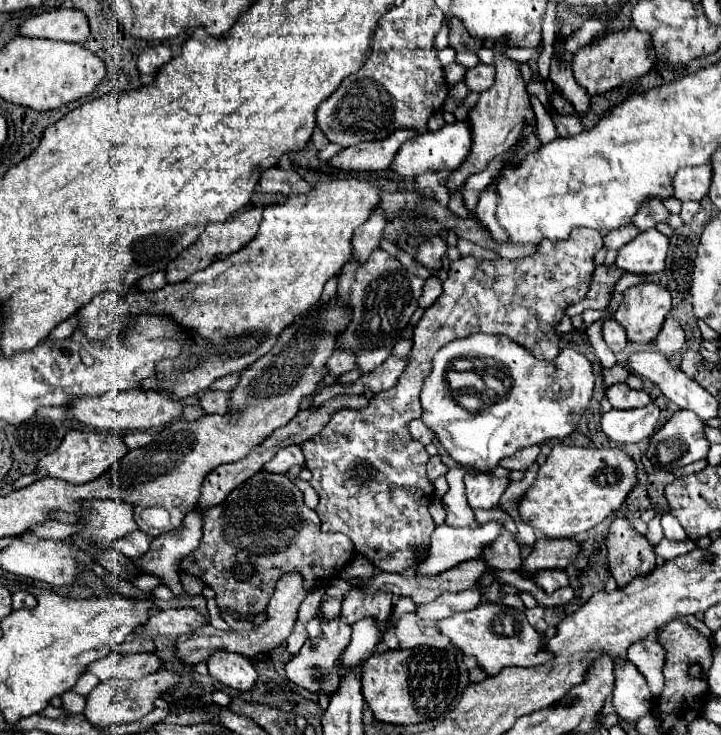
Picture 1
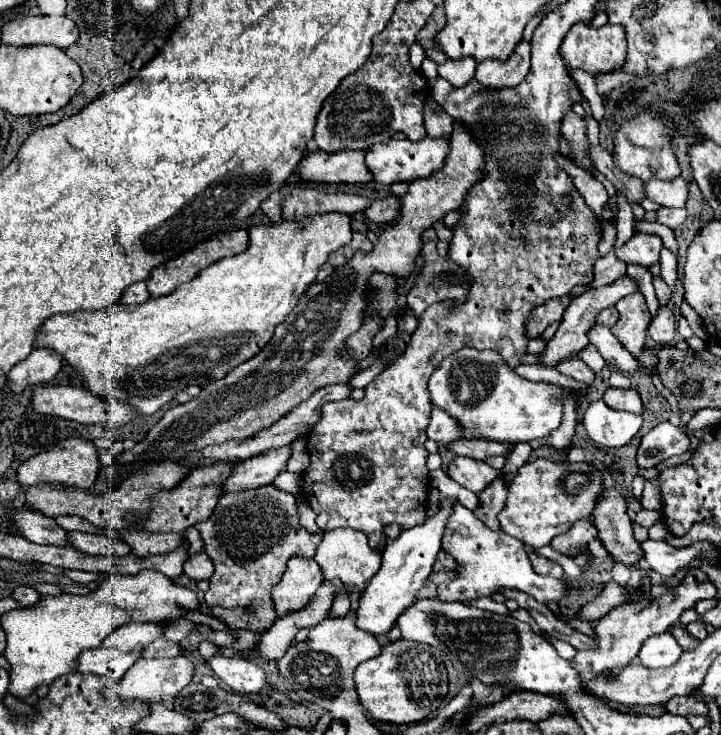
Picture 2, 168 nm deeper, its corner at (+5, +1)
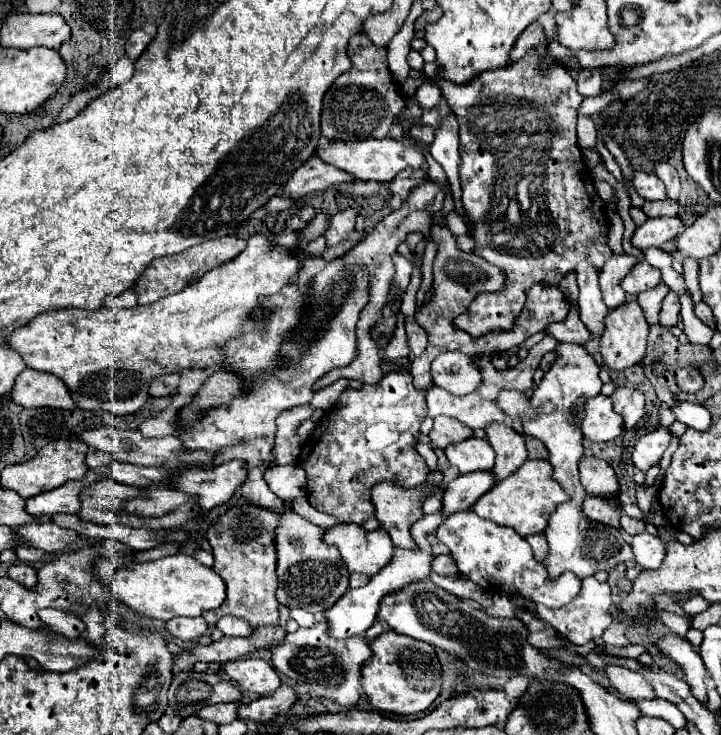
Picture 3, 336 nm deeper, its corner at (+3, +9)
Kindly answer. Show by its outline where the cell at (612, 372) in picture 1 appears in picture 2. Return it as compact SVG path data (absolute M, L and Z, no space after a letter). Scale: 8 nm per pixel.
M578 357L560 361L560 363L556 365L556 369L558 369L562 375L568 375L568 377L572 377L572 379L576 379L576 381L584 381L584 383L594 383L596 377L598 377L598 375L596 375L582 359L578 359Z

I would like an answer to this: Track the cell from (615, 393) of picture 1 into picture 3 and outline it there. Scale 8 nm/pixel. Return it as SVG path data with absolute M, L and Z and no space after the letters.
M616 389L612 401L616 413L624 417L624 431L630 431L644 415L644 395L638 389Z

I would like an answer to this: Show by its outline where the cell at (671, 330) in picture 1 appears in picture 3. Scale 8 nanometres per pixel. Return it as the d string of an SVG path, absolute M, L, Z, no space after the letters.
M670 291L664 301L662 301L662 311L660 311L660 325L662 327L674 327L678 323L678 315L680 315L680 301L678 295L674 291Z

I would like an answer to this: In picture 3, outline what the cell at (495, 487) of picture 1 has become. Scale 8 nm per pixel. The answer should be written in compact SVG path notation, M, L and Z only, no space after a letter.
M470 437L468 441L458 441L456 445L448 445L444 449L448 461L460 469L460 473L472 471L488 471L494 467L496 453L488 439Z

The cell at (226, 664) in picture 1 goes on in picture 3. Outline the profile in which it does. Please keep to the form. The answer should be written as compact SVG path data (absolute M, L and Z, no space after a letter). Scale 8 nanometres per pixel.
M238 659L224 665L224 673L252 695L270 695L280 687L276 669L264 659Z

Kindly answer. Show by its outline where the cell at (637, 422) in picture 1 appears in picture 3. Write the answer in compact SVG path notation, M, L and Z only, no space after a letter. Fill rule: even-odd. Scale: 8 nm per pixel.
M602 393L596 397L582 397L572 411L574 411L574 423L590 441L612 441L624 431L622 429L624 421L612 409L612 399ZM580 407L584 409L584 417L576 419L576 411Z

